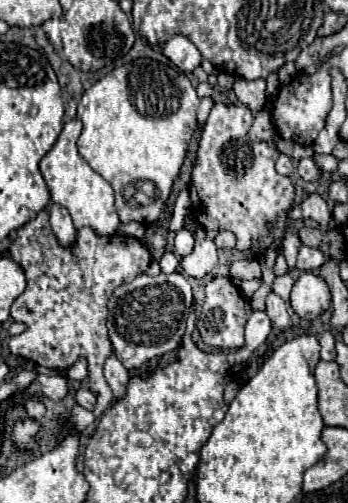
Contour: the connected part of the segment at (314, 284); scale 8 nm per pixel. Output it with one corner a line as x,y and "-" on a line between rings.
302,273
290,293
290,305
302,319
316,319
332,303
328,283
314,273

